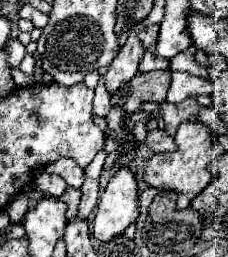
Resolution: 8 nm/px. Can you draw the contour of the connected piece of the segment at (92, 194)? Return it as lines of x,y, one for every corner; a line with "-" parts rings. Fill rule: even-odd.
86,178
86,182
82,184
80,192
82,192
82,198
80,198
80,206
78,206
78,214
76,218
88,218
96,200
98,200
98,180
90,180

